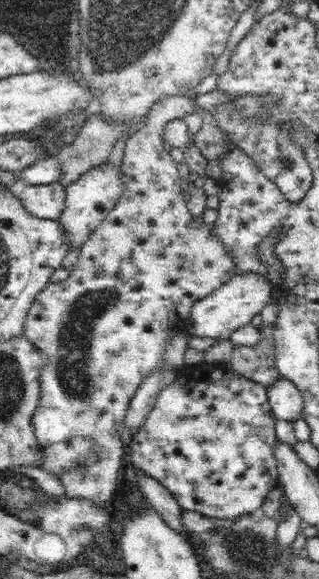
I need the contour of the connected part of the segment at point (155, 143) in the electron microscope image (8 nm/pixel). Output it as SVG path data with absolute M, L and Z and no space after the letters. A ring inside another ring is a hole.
M168 97L159 100L151 108L145 127L136 131L125 146L125 153L118 166L118 198L114 206L106 215L106 218L98 225L94 234L87 240L86 244L80 248L78 262L70 270L68 277L60 283L48 283L42 292L38 293L36 302L30 308L23 336L28 340L34 351L42 355L44 364L39 368L38 374L38 402L31 416L31 426L38 443L40 452L38 466L48 475L58 479L62 492L70 500L79 500L80 502L92 503L98 510L107 509L108 502L114 496L118 476L120 476L120 465L122 456L127 453L128 436L120 435L120 424L125 421L127 412L133 402L133 398L140 392L142 382L154 374L160 368L164 368L166 360L166 350L168 342L172 340L174 332L186 333L191 337L194 335L194 328L191 326L192 312L198 301L203 300L216 292L226 281L229 281L236 273L240 272L240 260L237 260L236 252L233 248L217 235L216 228L211 224L206 224L203 215L194 216L186 205L186 188L180 187L180 174L178 173L177 163L172 156L163 147L165 140L162 138L164 125L173 119L182 118L189 110L190 105L185 98Z

